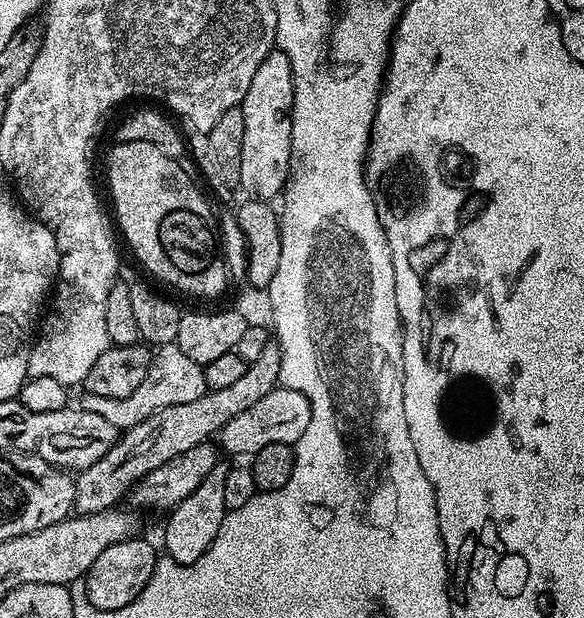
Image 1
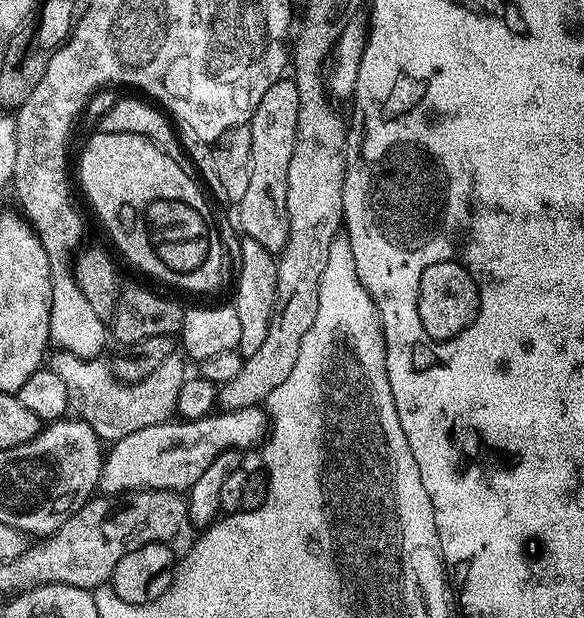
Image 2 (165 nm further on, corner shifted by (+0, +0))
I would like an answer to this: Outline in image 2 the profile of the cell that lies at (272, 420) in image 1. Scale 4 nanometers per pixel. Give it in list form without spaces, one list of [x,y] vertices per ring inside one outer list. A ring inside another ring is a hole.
[[[263,407],[247,408],[246,410],[234,410],[233,412],[213,411],[211,414],[197,420],[181,419],[177,422],[165,422],[146,426],[146,430],[134,430],[134,434],[126,434],[126,438],[115,441],[112,448],[107,449],[100,466],[99,491],[104,494],[119,494],[121,492],[133,492],[138,488],[165,488],[181,494],[187,493],[189,488],[198,482],[199,476],[218,458],[218,454],[233,450],[245,450],[252,448],[265,439],[270,428],[270,417]]]

